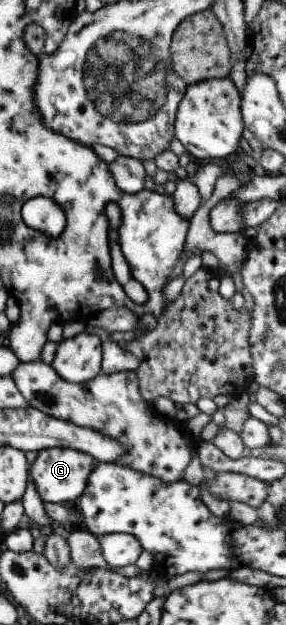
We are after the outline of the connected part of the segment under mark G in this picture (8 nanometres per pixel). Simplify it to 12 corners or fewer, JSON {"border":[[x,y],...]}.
{"border":[[69,447],[38,451],[29,477],[42,502],[80,496],[96,461]]}

